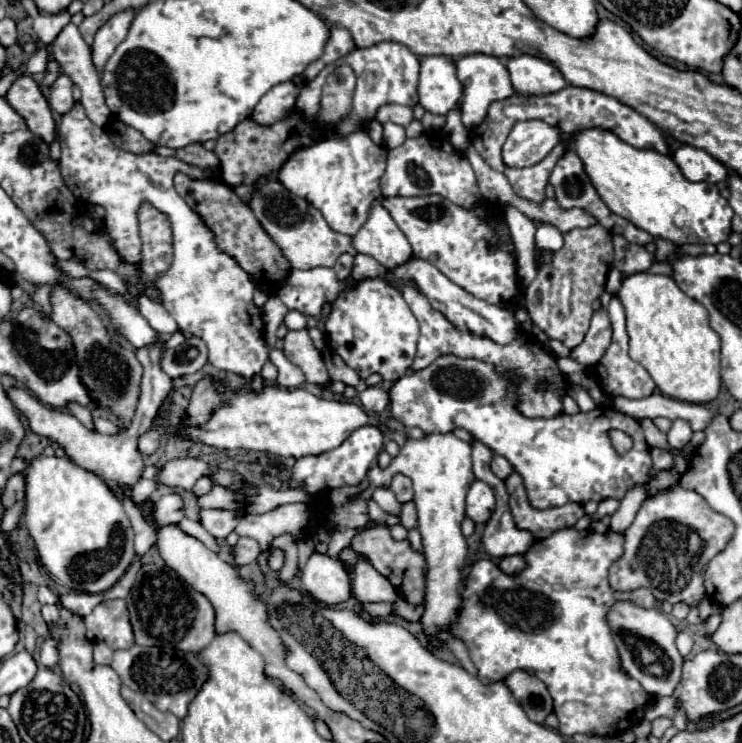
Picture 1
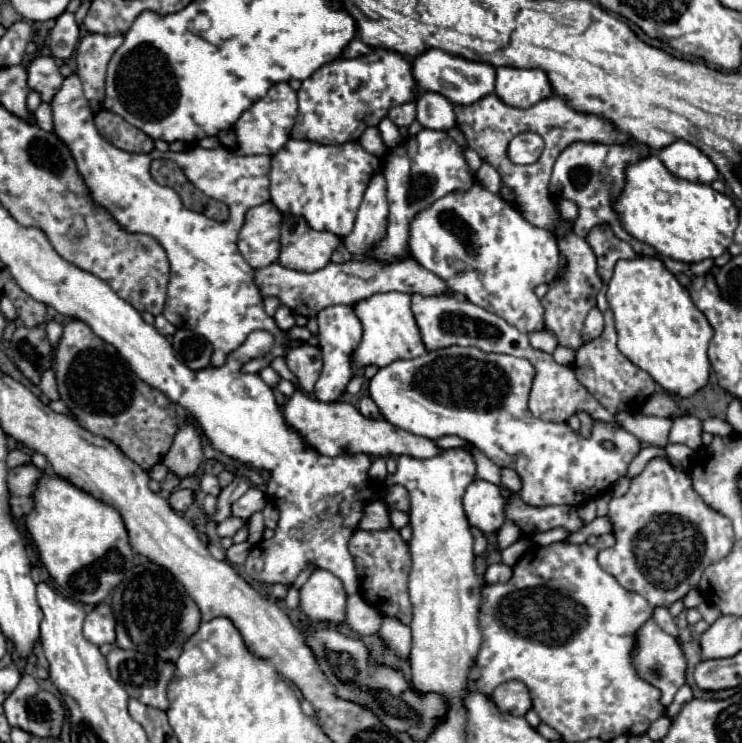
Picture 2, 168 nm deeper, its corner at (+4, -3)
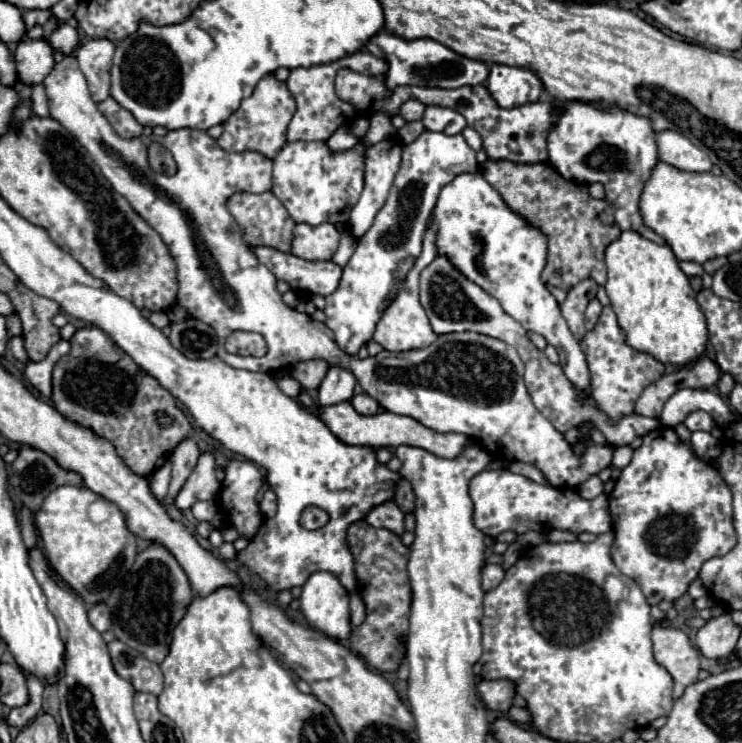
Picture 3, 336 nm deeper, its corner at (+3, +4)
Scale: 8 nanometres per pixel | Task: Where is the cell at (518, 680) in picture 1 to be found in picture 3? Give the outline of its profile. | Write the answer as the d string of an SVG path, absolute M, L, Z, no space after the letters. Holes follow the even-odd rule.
M481 679L477 683L477 691L483 699L483 703L493 709L493 711L499 711L499 713L507 713L507 709L511 707L511 699L515 695L515 687L513 683L509 681L487 681L487 679Z

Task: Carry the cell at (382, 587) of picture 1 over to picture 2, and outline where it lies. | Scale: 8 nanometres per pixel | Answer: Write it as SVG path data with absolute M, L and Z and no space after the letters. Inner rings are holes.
M386 616L384 618L384 624L380 628L380 634L388 642L388 646L396 650L398 656L408 658L408 654L410 654L410 640L412 640L410 626L402 624L398 618Z

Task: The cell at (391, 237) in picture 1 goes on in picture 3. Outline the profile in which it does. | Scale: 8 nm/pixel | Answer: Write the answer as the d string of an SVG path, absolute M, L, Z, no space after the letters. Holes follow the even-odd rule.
M385 139L385 141L379 141L375 145L367 147L367 151L365 151L365 171L363 171L365 173L365 187L363 187L363 193L361 193L359 201L353 205L351 217L349 217L349 229L357 239L361 235L365 235L365 231L373 225L375 215L379 213L379 209L385 205L385 199L387 199L389 189L393 185L395 173L399 171L399 165L401 165L401 151L403 151L403 145L397 139Z

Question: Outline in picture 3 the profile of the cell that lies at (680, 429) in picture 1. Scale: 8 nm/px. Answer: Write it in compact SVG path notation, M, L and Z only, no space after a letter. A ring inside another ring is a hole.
M693 411L685 419L685 425L689 427L689 431L711 431L715 427L715 421L707 411Z

